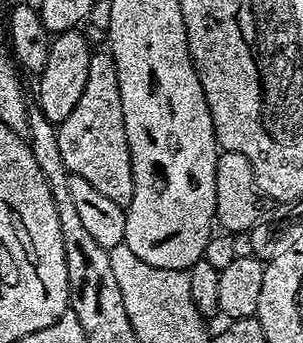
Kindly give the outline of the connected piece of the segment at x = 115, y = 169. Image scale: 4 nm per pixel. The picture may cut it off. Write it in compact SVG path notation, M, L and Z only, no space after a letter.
M94 52L91 56L91 69L87 72L87 85L79 104L71 111L71 116L57 126L59 153L70 174L83 176L87 184L115 200L115 204L127 207L133 195L131 176L131 156L127 148L127 132L123 124L123 104L119 96L119 76L113 55L108 52Z

